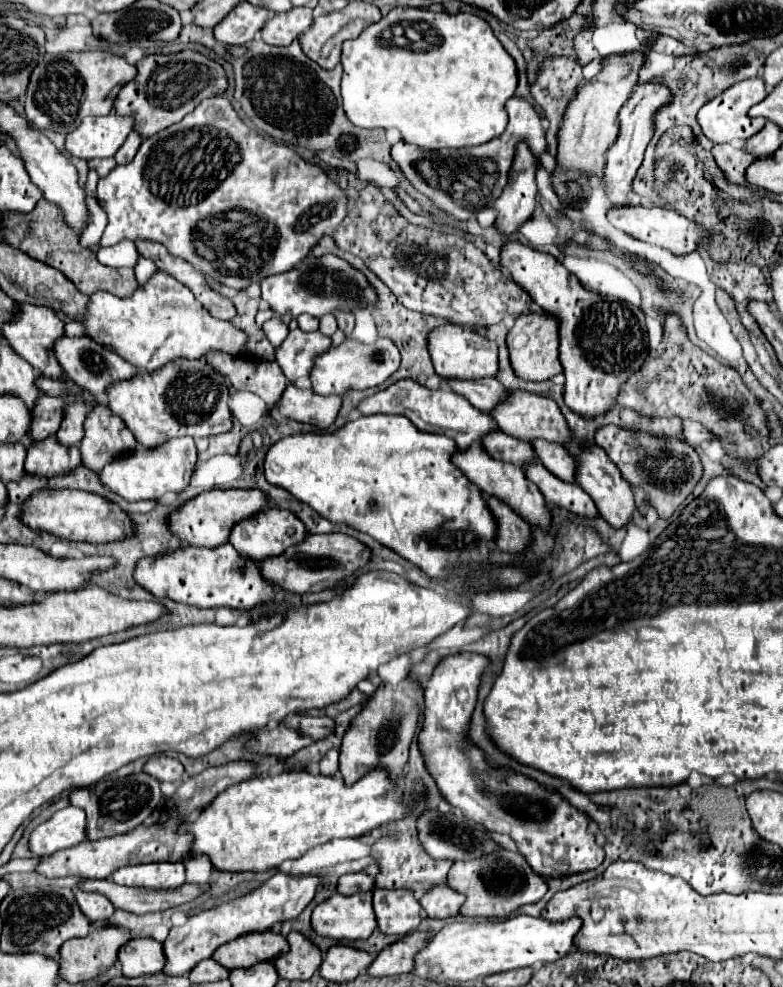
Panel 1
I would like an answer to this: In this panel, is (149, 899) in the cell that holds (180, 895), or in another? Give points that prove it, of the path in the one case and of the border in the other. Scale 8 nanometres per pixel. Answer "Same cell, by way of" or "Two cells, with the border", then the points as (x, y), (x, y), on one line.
Same cell, by way of (164, 896)

